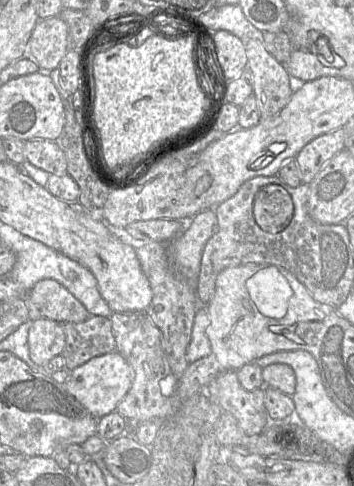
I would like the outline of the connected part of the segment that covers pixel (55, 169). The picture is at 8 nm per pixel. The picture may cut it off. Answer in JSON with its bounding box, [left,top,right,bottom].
[25,141,68,174]

